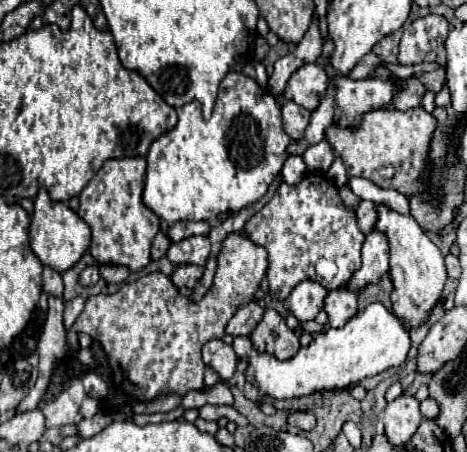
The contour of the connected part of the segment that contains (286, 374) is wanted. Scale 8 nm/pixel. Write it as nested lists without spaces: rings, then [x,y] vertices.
[[[373,302],[363,312],[357,312],[341,328],[327,326],[313,334],[311,344],[301,346],[289,360],[279,360],[269,352],[259,352],[249,336],[237,336],[233,340],[237,358],[247,364],[247,382],[251,382],[261,394],[267,394],[275,400],[293,400],[323,390],[353,386],[367,376],[379,374],[391,366],[399,366],[405,360],[409,346],[409,330],[403,328],[393,312],[379,302]]]

